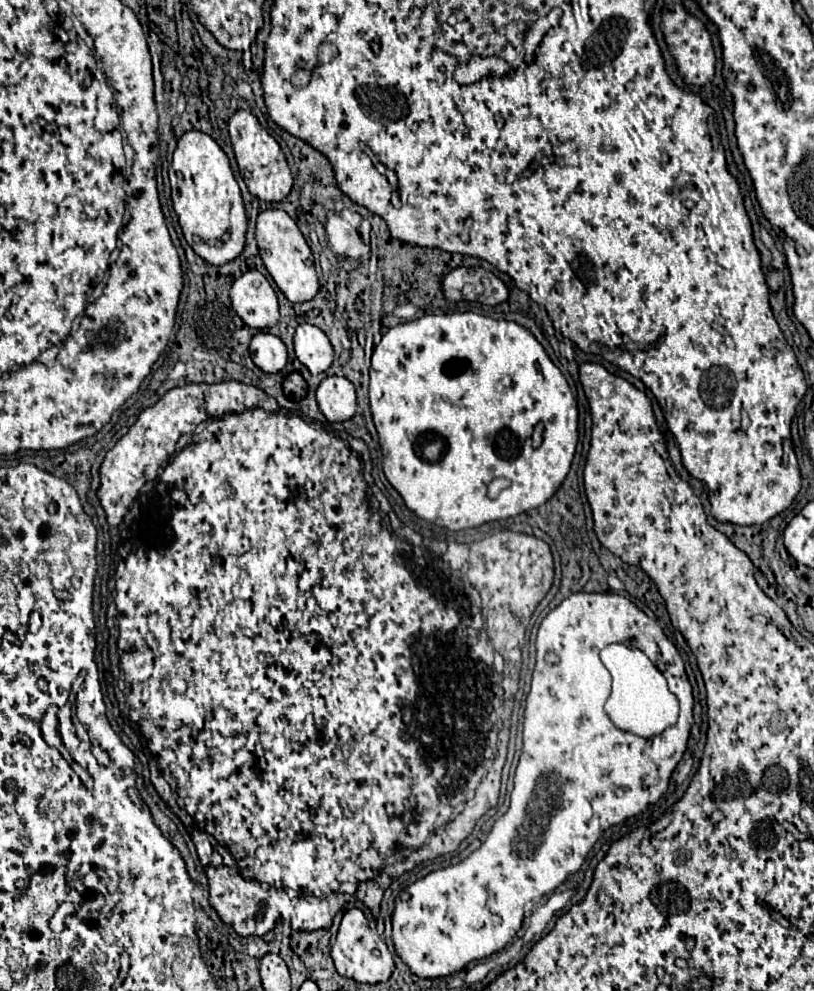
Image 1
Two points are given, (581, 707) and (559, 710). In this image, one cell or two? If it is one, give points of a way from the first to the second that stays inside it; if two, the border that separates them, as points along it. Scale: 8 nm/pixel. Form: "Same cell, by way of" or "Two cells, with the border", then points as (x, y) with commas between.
Same cell, by way of (570, 710)

